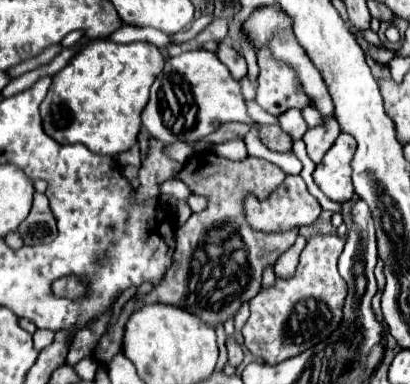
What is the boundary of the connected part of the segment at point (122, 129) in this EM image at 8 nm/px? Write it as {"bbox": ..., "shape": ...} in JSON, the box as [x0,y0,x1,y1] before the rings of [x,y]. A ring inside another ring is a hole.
{"bbox":[41,39,165,155],"shape":[[[93,39],[53,75],[49,95],[41,103],[43,127],[57,143],[81,143],[99,155],[117,155],[137,143],[141,113],[149,89],[163,69],[165,59],[151,43],[119,45],[111,39]]]}

